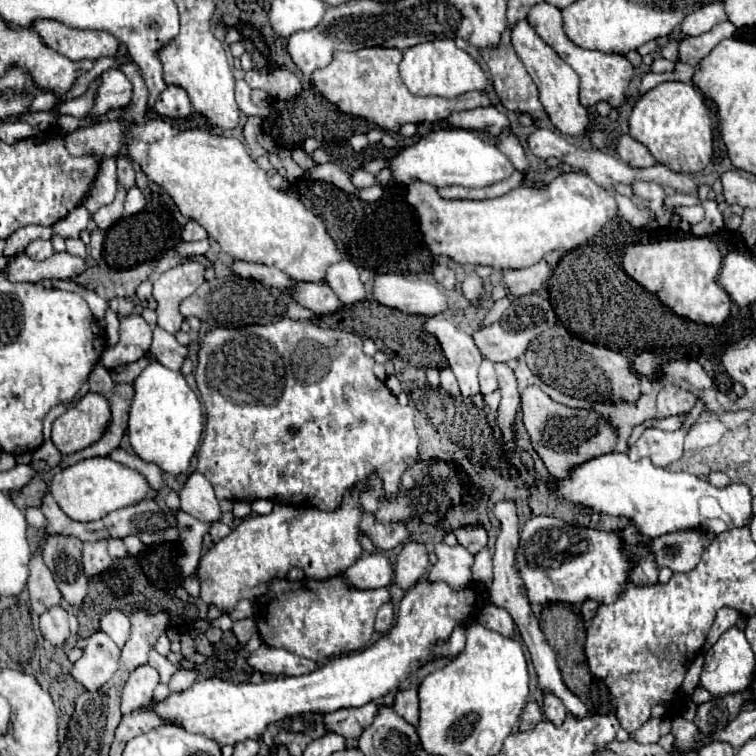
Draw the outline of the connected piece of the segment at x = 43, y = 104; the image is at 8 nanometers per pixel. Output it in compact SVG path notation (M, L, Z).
M40 92L32 104L30 104L30 112L40 112L40 110L50 110L56 106L56 96L52 92Z

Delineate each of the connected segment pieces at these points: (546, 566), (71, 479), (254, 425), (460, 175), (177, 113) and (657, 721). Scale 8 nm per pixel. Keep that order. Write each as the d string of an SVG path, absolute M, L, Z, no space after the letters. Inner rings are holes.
M532 516L520 532L516 568L524 580L530 604L556 600L574 606L580 606L584 600L610 604L622 596L634 570L634 560L624 550L620 532L600 532L572 526L552 516Z
M94 456L86 458L74 466L62 468L58 474L54 474L50 482L50 492L62 512L78 522L92 522L100 520L102 516L126 508L132 504L138 504L148 494L148 480L138 470L132 470L120 462L114 462L110 456Z
M282 318L274 324L266 326L242 326L242 328L214 328L210 330L198 350L198 366L196 366L196 384L200 390L202 404L206 408L206 432L198 450L198 470L212 482L218 500L234 500L234 502L254 502L258 498L266 498L278 504L288 506L316 506L320 510L334 510L342 502L342 494L346 488L358 484L368 476L370 470L376 470L384 480L384 490L396 494L400 490L402 472L418 460L418 434L414 428L414 408L400 406L396 396L374 376L372 372L374 358L362 352L362 338L345 330L320 328L312 322L298 322L290 318Z
M446 128L438 132L430 132L420 138L420 142L400 150L390 164L394 172L394 180L400 184L410 184L412 180L422 180L432 186L466 186L466 188L486 188L496 182L506 180L516 172L510 164L510 158L498 150L496 144L482 140L472 130Z
M170 84L160 92L160 96L154 104L154 110L158 110L160 116L186 118L192 110L192 104L190 104L190 98L188 98L184 88Z
M650 718L648 722L642 724L640 730L634 732L634 740L640 744L650 744L650 742L658 742L660 736L670 732L670 722L666 718Z

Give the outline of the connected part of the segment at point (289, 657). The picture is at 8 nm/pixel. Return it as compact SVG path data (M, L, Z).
M262 644L256 652L252 652L248 662L258 672L276 674L276 676L302 676L318 668L318 662L310 658L292 654L282 648L270 648L266 644Z

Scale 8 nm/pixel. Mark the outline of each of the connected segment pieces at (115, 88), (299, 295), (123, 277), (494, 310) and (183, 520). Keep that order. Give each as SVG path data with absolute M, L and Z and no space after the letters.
M112 68L112 70L106 70L100 76L100 80L102 80L102 84L98 88L98 98L96 98L96 104L94 104L94 110L90 116L98 116L98 114L108 112L110 108L122 108L122 106L130 104L132 84L124 76L124 72Z
M302 282L294 292L290 292L296 302L310 308L314 314L332 314L342 308L342 302L334 294L334 290L326 284Z
M146 262L130 270L110 270L110 268L100 268L92 266L84 274L80 274L74 282L78 286L84 286L88 290L94 290L102 298L112 298L112 296L122 296L122 294L132 294L138 284L148 280L148 276L154 272L156 262Z
M502 298L502 300L498 300L498 302L496 302L496 304L494 304L494 306L488 310L486 318L482 320L482 326L484 326L484 324L488 326L488 324L492 324L494 320L498 320L498 318L502 316L502 312L504 312L508 306L510 306L510 300L508 300L508 298Z
M178 512L176 520L178 520L180 544L182 544L182 556L178 558L178 566L182 570L182 576L188 578L198 566L200 550L202 550L202 536L210 530L210 524L196 520L194 516L186 512Z

